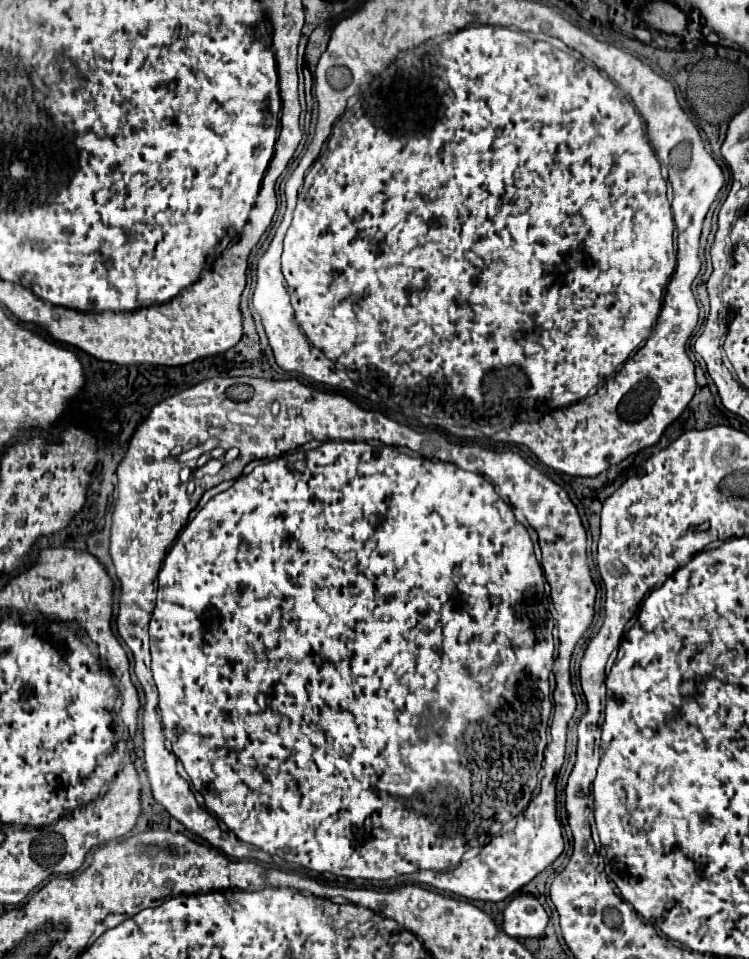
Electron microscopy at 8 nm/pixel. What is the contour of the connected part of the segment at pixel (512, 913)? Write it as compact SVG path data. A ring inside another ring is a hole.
M532 895L514 897L502 915L504 915L502 929L506 935L514 939L542 937L544 927L548 923L548 915L544 907Z

